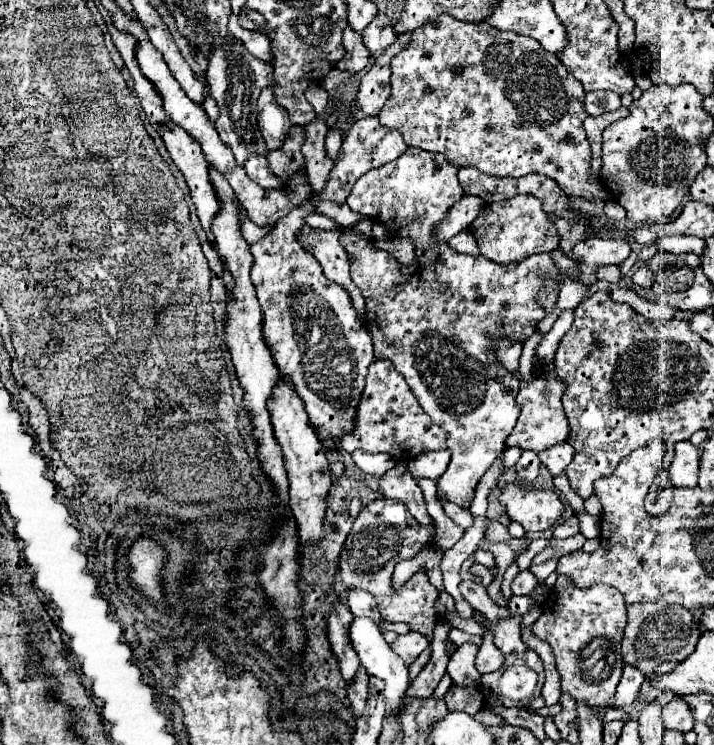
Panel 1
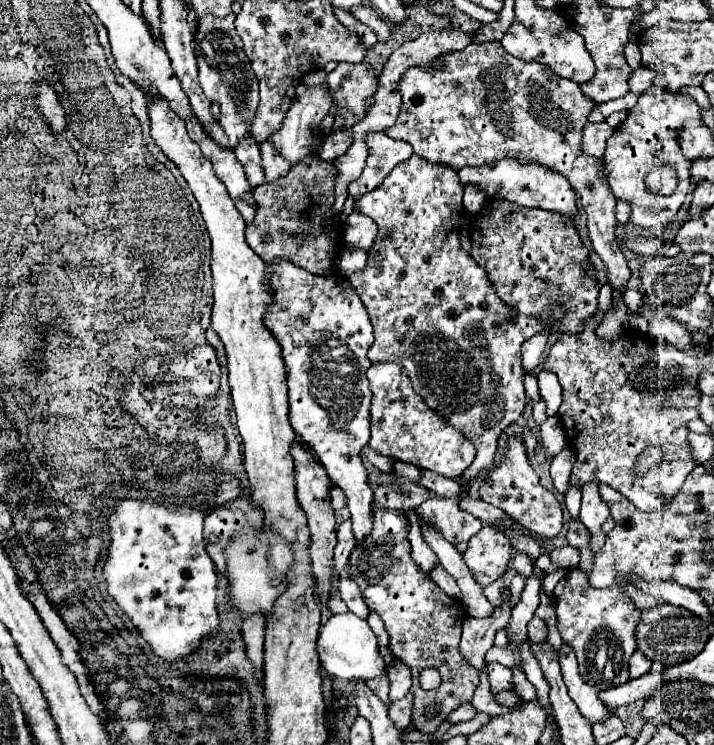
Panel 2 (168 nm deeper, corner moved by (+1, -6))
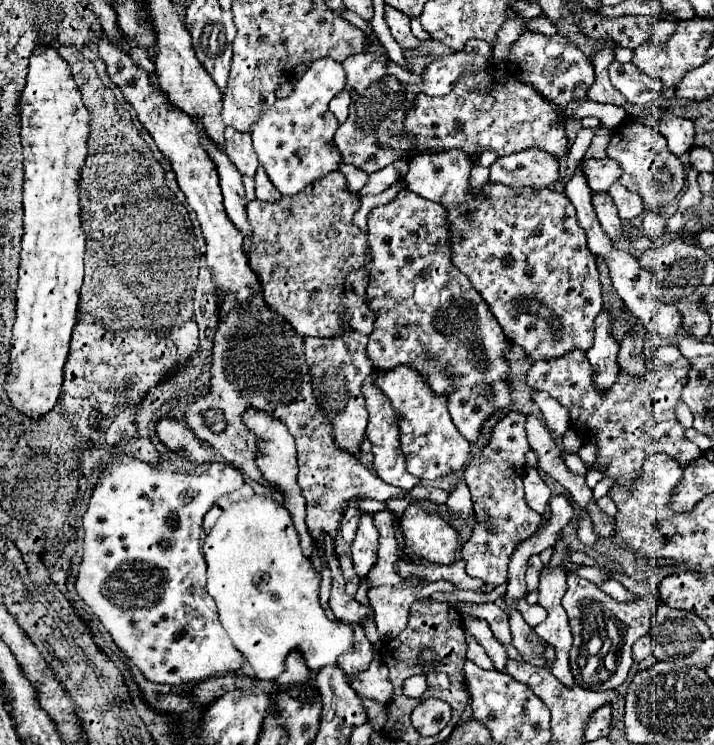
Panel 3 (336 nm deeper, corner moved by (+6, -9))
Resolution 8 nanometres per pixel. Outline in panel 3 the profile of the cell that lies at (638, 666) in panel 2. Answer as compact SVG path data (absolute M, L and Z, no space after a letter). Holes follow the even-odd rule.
M648 631L648 635L642 635L640 641L634 645L634 659L636 659L636 661L646 659L646 657L652 653L652 645L654 645L652 631Z

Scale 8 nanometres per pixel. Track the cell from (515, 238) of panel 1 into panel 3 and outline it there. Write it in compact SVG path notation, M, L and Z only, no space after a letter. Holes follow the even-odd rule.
M450 149L436 155L416 155L410 161L410 171L406 175L410 191L434 199L434 203L440 203L446 209L452 263L482 295L506 339L524 347L524 353L532 363L536 359L558 359L574 349L588 351L588 347L592 347L594 319L602 309L602 285L598 279L596 255L588 251L584 229L576 219L576 209L568 203L564 193L546 187L544 191L522 191L520 195L512 195L508 187L488 181L482 191L472 195L468 183L470 169L470 157Z

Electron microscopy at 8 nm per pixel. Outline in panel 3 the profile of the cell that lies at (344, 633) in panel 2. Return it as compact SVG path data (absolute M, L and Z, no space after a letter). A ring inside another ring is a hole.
M252 495L234 503L218 517L216 525L206 535L204 557L208 565L208 595L216 601L220 621L236 649L250 663L254 677L274 681L280 673L284 673L286 657L292 651L300 653L306 667L316 673L324 665L336 663L342 653L352 649L352 629L344 627L342 623L332 623L320 605L322 573L312 559L304 557L298 531L284 503L268 495Z

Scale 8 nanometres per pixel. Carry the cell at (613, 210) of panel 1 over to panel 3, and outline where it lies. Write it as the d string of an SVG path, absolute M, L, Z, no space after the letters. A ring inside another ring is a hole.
M614 183L608 191L618 207L618 213L620 213L620 219L622 221L630 221L630 219L636 219L644 213L644 205L642 205L642 199L640 195L636 193L628 193L626 187L622 187L620 183Z

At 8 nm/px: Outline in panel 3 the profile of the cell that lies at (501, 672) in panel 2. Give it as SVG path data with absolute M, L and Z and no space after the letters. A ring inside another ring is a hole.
M464 627L464 633L466 633L466 643L468 643L468 653L466 653L466 657L472 661L472 663L476 663L478 667L482 667L482 669L494 669L492 667L492 661L486 657L486 651L480 647L480 643L476 643L474 639L472 639L472 635L468 635L468 629Z

